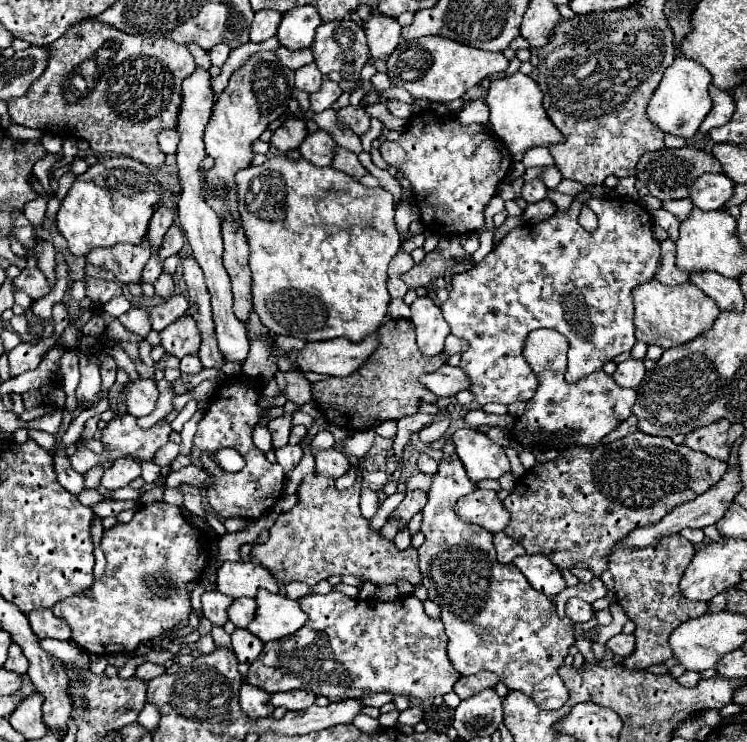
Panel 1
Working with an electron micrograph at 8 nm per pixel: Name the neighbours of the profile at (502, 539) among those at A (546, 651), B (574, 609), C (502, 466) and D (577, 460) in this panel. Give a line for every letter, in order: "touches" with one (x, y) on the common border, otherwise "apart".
A: touches (495, 554)
B: apart
C: apart
D: touches (515, 540)

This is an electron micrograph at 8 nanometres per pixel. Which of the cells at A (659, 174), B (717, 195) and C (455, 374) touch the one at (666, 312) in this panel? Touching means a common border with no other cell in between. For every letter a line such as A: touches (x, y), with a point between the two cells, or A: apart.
A: apart
B: apart
C: apart

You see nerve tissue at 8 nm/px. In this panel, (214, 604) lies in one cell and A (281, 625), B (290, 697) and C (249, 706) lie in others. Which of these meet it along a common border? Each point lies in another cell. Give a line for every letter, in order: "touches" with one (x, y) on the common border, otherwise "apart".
A: apart
B: apart
C: apart

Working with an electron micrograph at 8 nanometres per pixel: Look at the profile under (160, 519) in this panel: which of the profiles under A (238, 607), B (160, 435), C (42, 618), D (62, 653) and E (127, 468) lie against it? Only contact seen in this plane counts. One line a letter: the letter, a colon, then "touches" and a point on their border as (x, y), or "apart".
A: apart
B: apart
C: touches (65, 620)
D: touches (80, 646)
E: apart

